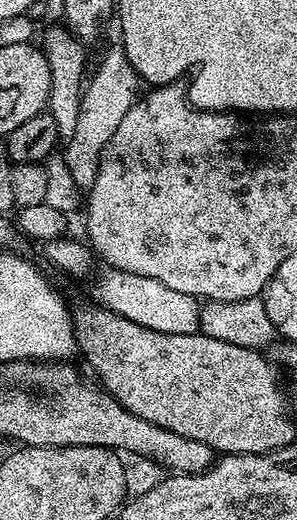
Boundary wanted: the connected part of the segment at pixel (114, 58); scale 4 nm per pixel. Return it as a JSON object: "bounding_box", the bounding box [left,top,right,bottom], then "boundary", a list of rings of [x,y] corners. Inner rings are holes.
{"bounding_box":[64,49,139,188],"boundary":[[[124,49],[109,50],[101,58],[97,71],[84,83],[79,104],[79,120],[76,121],[75,136],[72,142],[64,143],[65,166],[69,169],[69,178],[77,186],[88,188],[95,184],[95,176],[99,172],[101,153],[115,136],[115,128],[127,116],[127,108],[131,108],[139,97],[139,79],[135,68],[127,60]]]}

